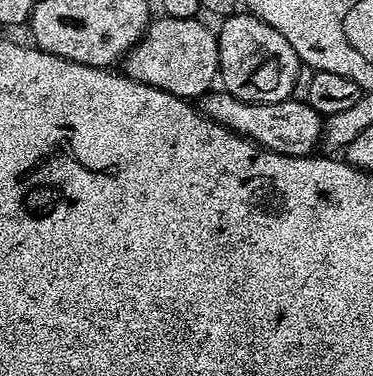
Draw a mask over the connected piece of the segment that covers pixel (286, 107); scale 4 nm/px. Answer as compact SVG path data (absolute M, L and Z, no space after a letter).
M209 90L199 97L198 108L215 124L229 128L267 151L283 156L310 156L317 151L321 143L320 135L324 129L324 122L307 102L296 99L279 100L273 104L251 104L242 102L223 90Z

